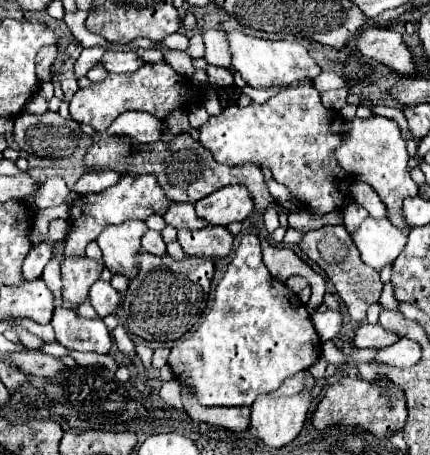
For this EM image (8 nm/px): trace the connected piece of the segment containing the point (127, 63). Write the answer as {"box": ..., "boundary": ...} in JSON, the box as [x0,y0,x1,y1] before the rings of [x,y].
{"box":[102,51,146,73],"boundary":[[[106,51],[102,65],[110,73],[134,73],[146,65],[146,61],[142,61],[134,51]]]}

